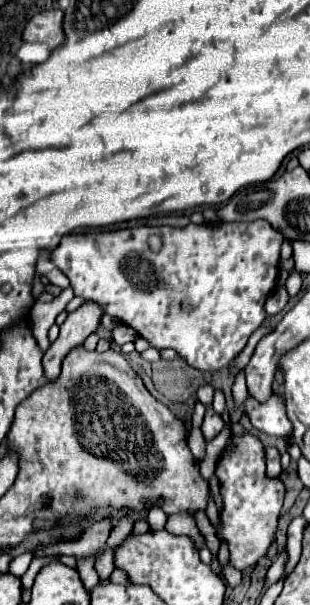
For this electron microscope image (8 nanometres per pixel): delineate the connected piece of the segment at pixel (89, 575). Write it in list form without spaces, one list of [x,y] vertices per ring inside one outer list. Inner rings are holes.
[[[97,551],[95,555],[89,555],[89,557],[77,557],[77,571],[81,575],[81,581],[85,581],[85,587],[87,589],[93,589],[97,583],[99,583],[99,577],[95,573],[95,561],[103,555],[105,551]]]

